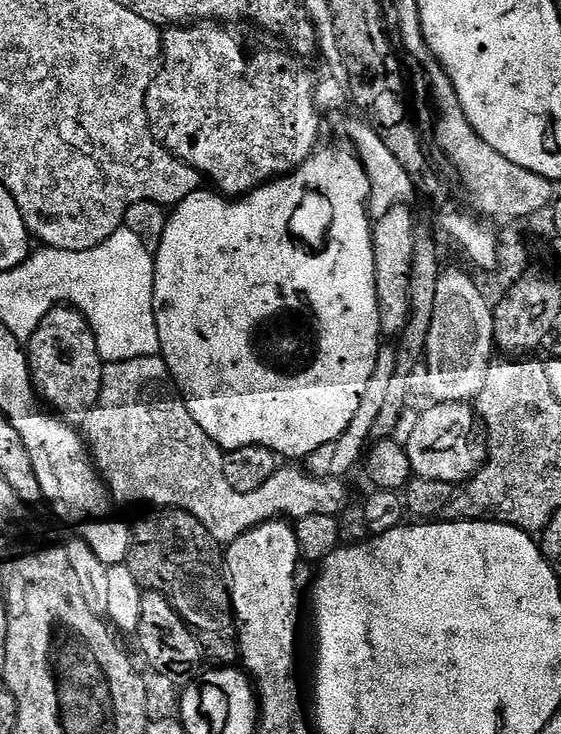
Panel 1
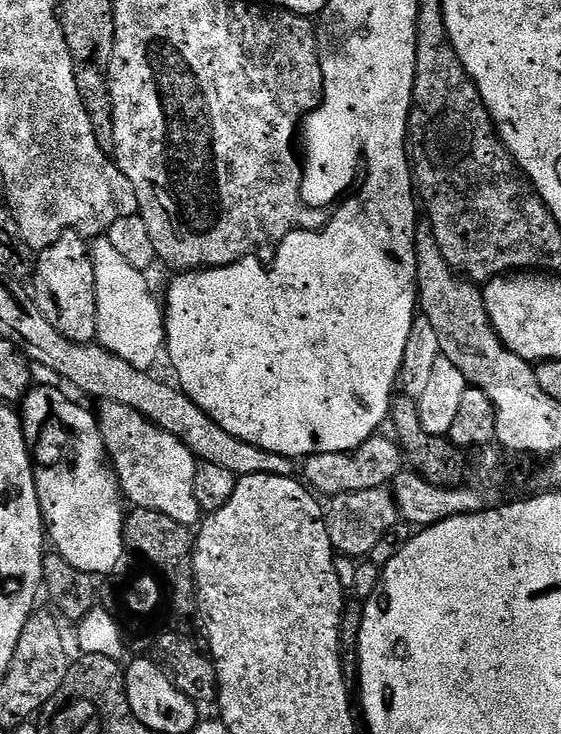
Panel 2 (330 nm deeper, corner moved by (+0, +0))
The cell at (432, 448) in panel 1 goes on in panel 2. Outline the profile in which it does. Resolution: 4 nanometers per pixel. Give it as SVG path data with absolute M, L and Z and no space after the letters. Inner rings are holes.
M374 435L352 452L307 457L302 464L302 480L309 489L315 490L321 497L331 498L358 490L388 488L395 481L398 473L405 471L405 468L406 461L403 452L400 451L399 443L388 442Z

